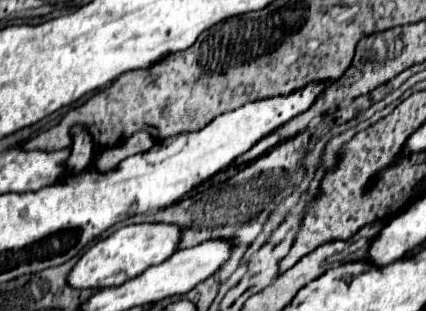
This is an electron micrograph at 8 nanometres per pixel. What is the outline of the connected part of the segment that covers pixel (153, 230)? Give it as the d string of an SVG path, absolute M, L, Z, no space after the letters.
M139 223L121 227L109 237L91 245L77 261L77 265L69 271L67 283L73 289L103 289L121 285L133 277L137 277L147 267L159 265L169 259L177 251L179 229L165 223Z

